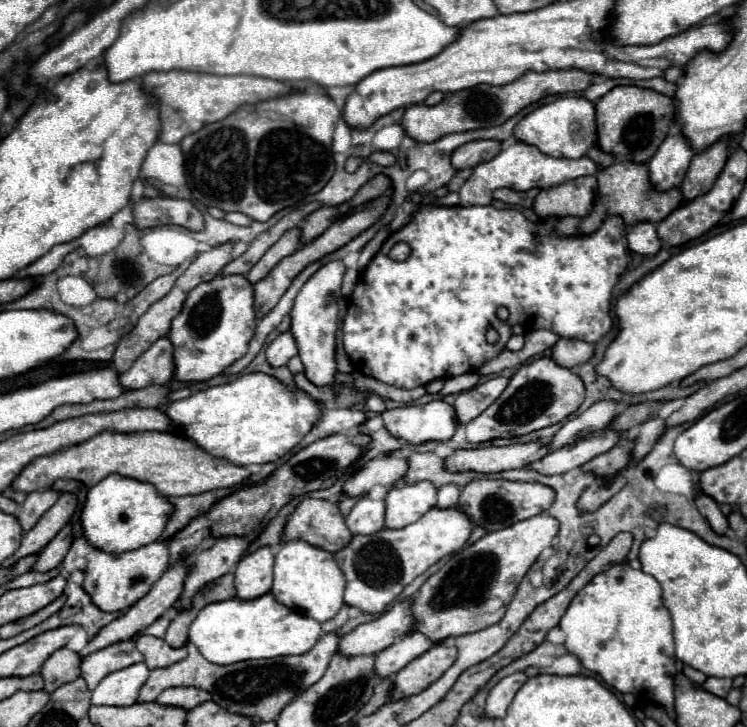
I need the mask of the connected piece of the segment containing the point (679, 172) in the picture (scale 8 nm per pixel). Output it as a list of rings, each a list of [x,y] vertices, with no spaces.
[[[682,132],[670,134],[648,162],[650,180],[654,180],[658,188],[678,188],[694,154],[696,152]]]

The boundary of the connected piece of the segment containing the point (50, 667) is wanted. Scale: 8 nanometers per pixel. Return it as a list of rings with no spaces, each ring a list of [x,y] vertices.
[[[68,648],[56,650],[42,666],[42,676],[44,676],[44,690],[54,692],[58,686],[74,682],[80,676],[80,654],[72,652]]]

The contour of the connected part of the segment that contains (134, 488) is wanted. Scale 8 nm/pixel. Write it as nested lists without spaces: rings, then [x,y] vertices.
[[[110,474],[90,488],[82,508],[84,536],[104,552],[126,552],[156,542],[164,532],[174,506],[150,482],[140,482],[128,476]]]

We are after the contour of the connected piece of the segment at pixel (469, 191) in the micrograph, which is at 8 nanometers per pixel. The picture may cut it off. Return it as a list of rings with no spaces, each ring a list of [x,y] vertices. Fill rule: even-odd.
[[[516,142],[502,150],[496,158],[478,164],[472,170],[472,176],[462,184],[460,188],[460,204],[462,206],[474,206],[474,204],[490,204],[492,202],[492,192],[496,188],[514,188],[514,190],[530,190],[530,188],[550,188],[554,184],[562,184],[566,180],[578,178],[578,176],[588,176],[596,174],[598,166],[594,160],[588,156],[582,158],[552,158],[548,154],[542,154],[536,146],[526,144],[526,142]]]

